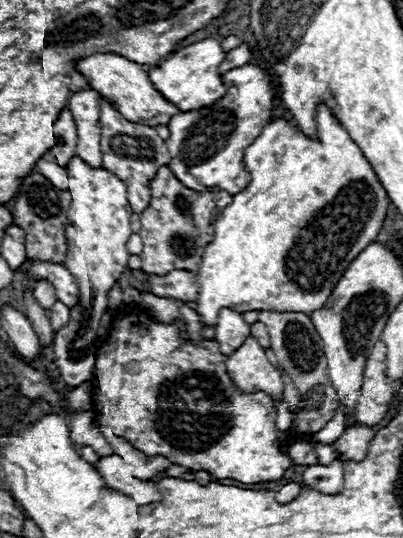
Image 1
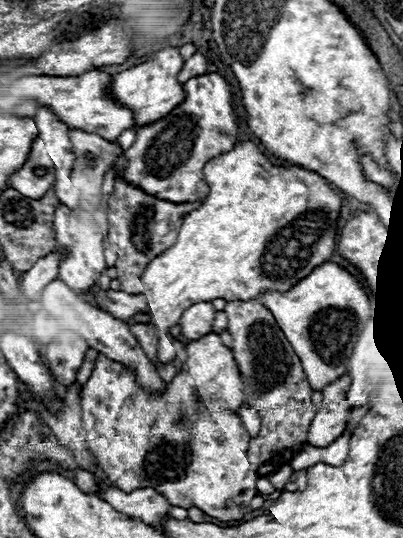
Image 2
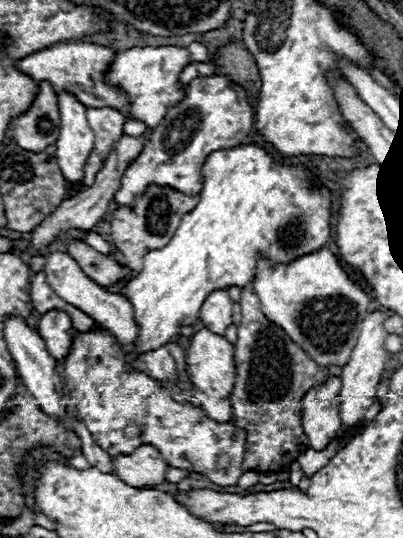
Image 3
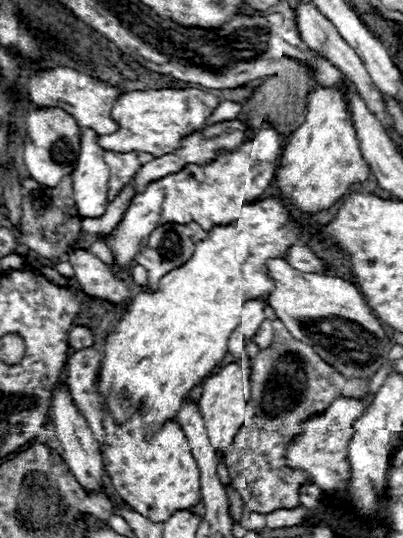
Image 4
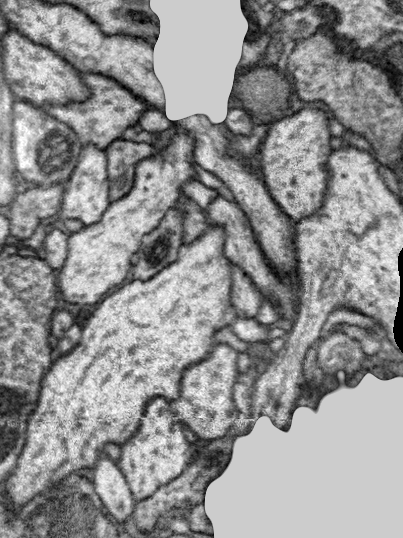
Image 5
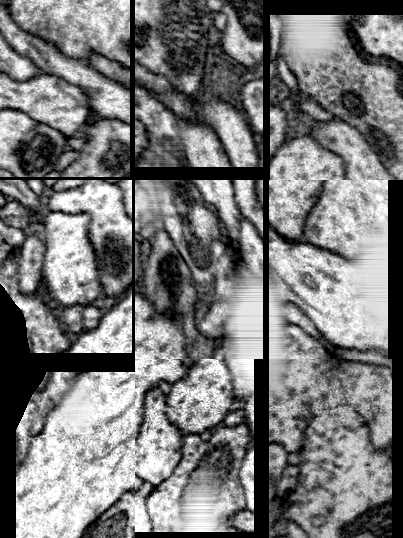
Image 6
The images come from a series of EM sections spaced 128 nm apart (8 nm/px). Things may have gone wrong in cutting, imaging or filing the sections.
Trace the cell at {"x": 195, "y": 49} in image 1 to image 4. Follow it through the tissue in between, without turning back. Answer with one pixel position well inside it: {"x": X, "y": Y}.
{"x": 150, "y": 122}

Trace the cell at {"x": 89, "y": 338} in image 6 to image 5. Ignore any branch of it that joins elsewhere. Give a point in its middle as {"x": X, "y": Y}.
{"x": 131, "y": 349}

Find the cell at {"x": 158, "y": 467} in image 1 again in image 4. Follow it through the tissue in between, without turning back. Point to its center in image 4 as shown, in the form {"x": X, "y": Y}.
{"x": 182, "y": 531}

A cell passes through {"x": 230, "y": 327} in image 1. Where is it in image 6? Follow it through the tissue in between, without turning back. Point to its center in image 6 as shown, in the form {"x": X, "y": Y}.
{"x": 255, "y": 255}

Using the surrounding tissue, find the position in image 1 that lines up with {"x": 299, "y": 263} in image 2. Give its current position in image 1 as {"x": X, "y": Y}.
{"x": 323, "y": 257}

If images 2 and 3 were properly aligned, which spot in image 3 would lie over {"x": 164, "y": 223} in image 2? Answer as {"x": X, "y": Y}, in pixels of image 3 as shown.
{"x": 184, "y": 209}

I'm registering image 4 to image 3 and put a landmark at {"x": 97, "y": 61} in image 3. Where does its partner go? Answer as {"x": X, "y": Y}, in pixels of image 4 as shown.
{"x": 125, "y": 97}

